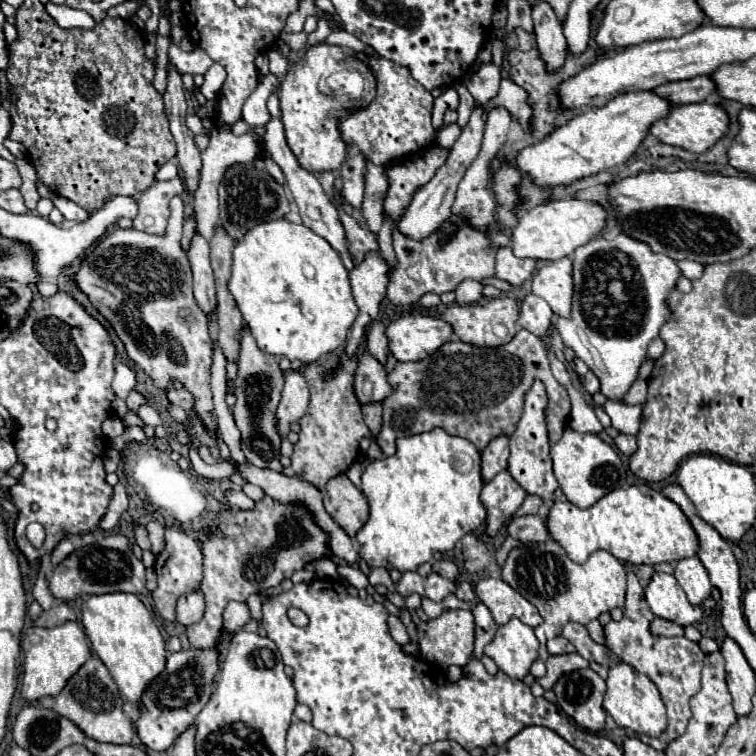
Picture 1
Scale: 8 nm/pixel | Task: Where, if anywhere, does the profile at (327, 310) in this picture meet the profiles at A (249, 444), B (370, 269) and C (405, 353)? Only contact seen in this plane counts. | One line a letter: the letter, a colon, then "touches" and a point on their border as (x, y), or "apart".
A: touches (257, 343)
B: touches (355, 304)
C: apart

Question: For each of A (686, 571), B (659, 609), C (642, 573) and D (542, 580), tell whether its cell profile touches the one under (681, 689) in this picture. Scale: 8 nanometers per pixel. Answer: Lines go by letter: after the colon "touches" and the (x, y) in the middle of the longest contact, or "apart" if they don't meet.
A: apart
B: touches (647, 603)
C: touches (636, 576)
D: touches (626, 586)

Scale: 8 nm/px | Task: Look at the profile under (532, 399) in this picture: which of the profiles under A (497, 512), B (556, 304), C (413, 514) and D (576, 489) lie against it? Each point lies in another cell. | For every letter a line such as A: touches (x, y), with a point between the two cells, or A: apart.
A: touches (516, 481)
B: apart
C: apart
D: touches (552, 466)

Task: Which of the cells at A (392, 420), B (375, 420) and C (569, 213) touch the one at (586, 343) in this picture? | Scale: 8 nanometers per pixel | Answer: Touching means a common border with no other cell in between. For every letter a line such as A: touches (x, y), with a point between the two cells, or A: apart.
A: apart
B: apart
C: touches (584, 244)

